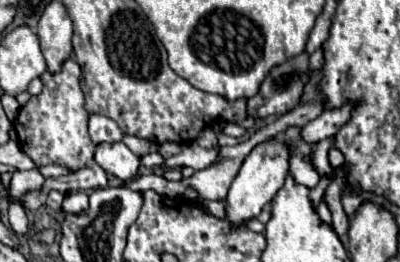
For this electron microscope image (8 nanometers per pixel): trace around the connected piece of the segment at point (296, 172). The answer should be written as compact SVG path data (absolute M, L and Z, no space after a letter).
M286 142L288 150L290 150L290 174L294 178L296 184L302 184L306 188L316 188L320 182L320 174L314 170L314 166L310 162L306 162L300 154L296 154L294 144Z

